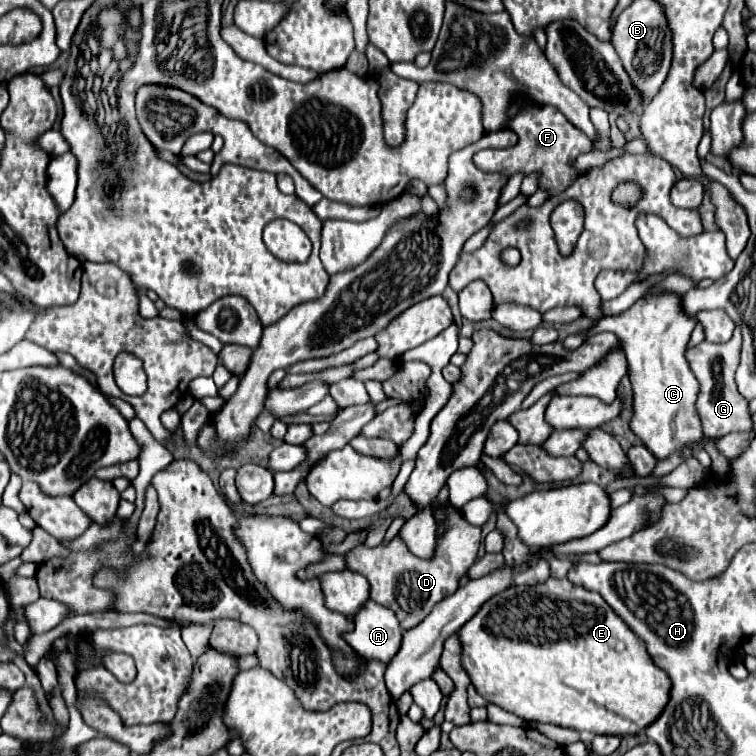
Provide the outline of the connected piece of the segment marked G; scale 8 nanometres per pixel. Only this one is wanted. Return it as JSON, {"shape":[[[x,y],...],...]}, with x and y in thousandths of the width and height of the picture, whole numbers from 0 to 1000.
{"shape":[[[978,433],[970,440],[970,448],[962,454],[938,454],[927,451],[922,459],[909,462],[909,480],[917,491],[917,496],[925,504],[925,522],[922,522],[922,546],[927,554],[930,573],[935,578],[951,581],[967,570],[991,570],[993,567],[993,552],[988,541],[988,530],[978,522],[972,512],[972,488],[978,483],[978,462],[980,462],[980,438]]]}

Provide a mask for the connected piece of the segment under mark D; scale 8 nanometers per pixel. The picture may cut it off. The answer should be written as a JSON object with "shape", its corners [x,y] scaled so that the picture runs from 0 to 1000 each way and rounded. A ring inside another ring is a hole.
{"shape":[[[583,671],[581,676],[573,676],[573,684],[581,687],[581,692],[589,692],[589,702],[578,710],[570,739],[546,734],[538,718],[528,710],[520,710],[515,718],[504,718],[499,724],[485,724],[483,718],[478,718],[456,734],[459,753],[478,758],[488,769],[491,792],[501,800],[515,803],[525,813],[533,832],[557,824],[575,798],[581,798],[607,776],[607,766],[628,745],[636,718],[636,700],[618,692],[602,671]]]}

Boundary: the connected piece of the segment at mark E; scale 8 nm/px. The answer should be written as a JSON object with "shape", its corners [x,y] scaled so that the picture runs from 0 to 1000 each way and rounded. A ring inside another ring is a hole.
{"shape":[[[726,763],[724,771],[708,774],[708,776],[692,776],[692,774],[679,774],[663,784],[657,784],[655,790],[649,790],[647,795],[639,798],[639,803],[607,832],[604,837],[610,856],[612,856],[612,866],[610,866],[610,877],[612,885],[618,888],[623,903],[628,906],[631,917],[652,930],[665,935],[673,943],[681,943],[684,948],[694,951],[694,954],[716,954],[716,956],[731,956],[739,962],[753,962],[761,967],[779,967],[779,970],[795,970],[795,972],[821,972],[821,970],[845,970],[856,962],[856,956],[864,956],[872,948],[872,940],[882,933],[882,919],[885,919],[885,909],[888,901],[882,898],[880,888],[869,885],[853,856],[851,848],[845,848],[845,843],[808,808],[808,803],[798,795],[798,790],[787,782],[776,782],[771,776],[758,774],[753,766],[731,766]],[[687,803],[689,803],[689,845],[687,845]]]}

